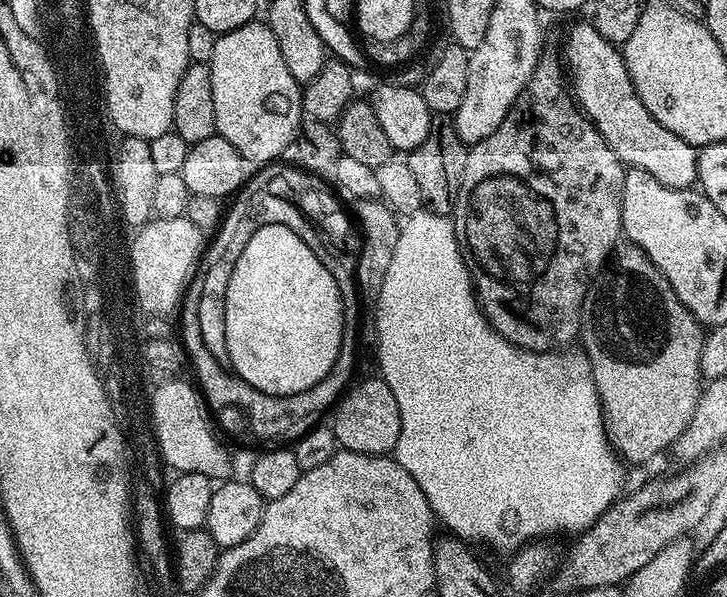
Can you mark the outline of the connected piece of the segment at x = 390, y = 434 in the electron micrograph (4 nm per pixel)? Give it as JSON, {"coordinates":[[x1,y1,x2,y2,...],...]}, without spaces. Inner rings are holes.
{"coordinates":[[373,374,369,380,360,380,351,385,340,397,331,413,330,427,336,436,336,443,343,451,370,454,371,456,387,456,395,453,398,434,402,430,402,418,398,414,398,401,394,399,394,390,379,375]]}

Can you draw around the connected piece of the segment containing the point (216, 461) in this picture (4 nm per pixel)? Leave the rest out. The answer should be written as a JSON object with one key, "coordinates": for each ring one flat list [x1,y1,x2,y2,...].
{"coordinates":[[177,378,152,388,160,452,170,468,177,473,206,474,211,476,213,481,223,482,233,475,232,460,228,457,227,450,220,445,221,437,214,431,214,424,203,396,191,383,189,384,184,378]]}

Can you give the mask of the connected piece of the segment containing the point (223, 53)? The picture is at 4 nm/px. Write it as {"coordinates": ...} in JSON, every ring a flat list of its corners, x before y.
{"coordinates":[[259,19,238,26,229,32,221,32,214,42,212,55,212,85,214,86,214,118,216,131,249,165,268,166,271,160,280,160,286,146,295,140,302,123,302,88,296,83,294,74,286,70,282,50,278,50,278,38,268,29,267,23]]}

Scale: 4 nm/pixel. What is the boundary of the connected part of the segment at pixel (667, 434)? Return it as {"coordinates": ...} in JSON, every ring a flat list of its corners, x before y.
{"coordinates":[[631,242,617,244,614,264,615,260,620,272,605,271,597,276,586,294,580,336,588,351,586,363,590,378,596,384,600,407,604,409,608,444,625,465,631,466,644,464,659,452,667,453,686,430,702,391,700,359,704,332,700,321,686,310,670,282,640,247]]}

